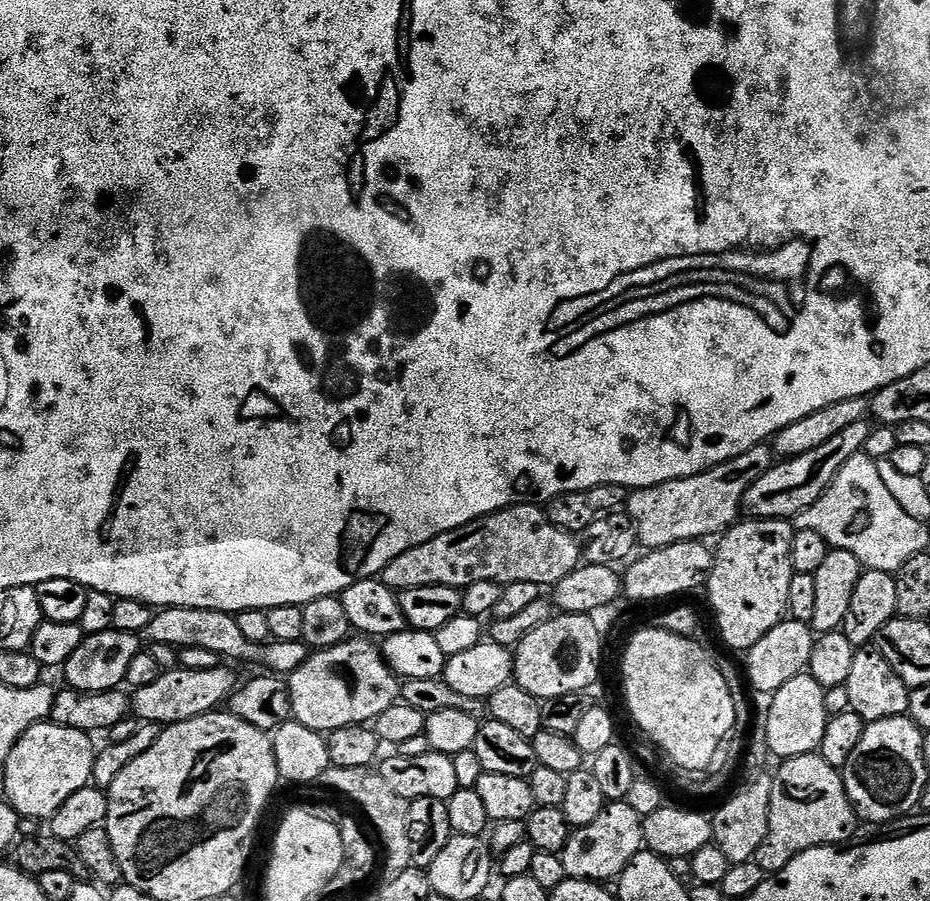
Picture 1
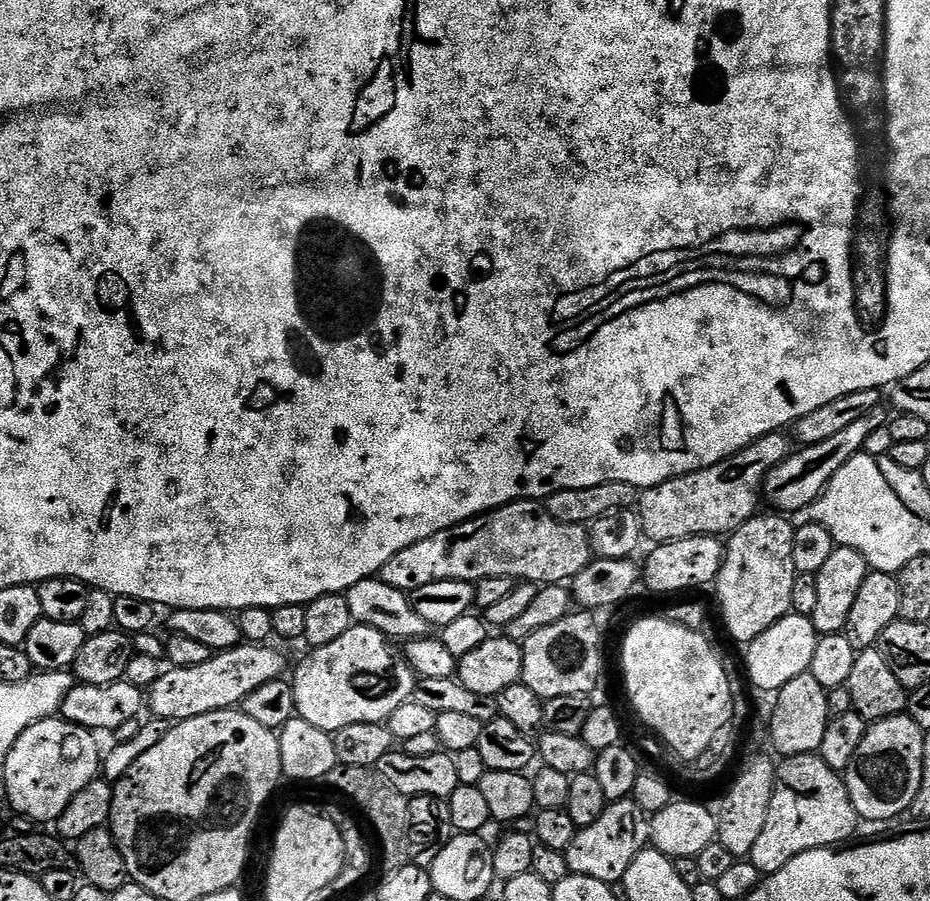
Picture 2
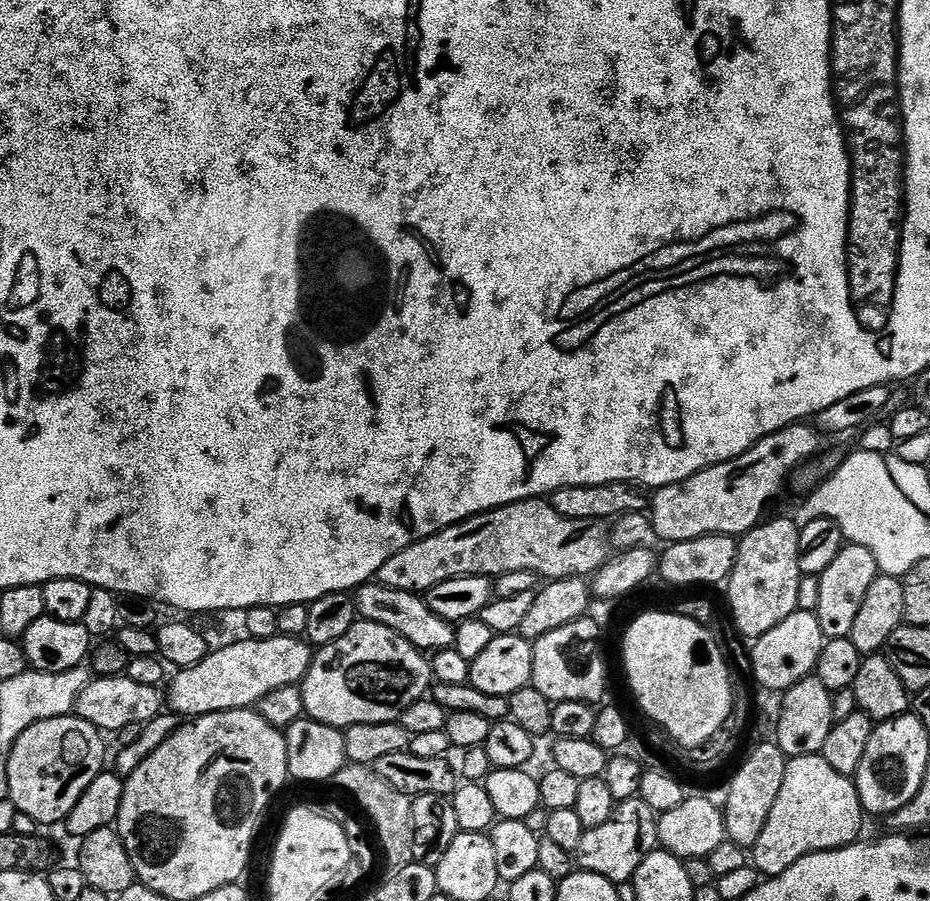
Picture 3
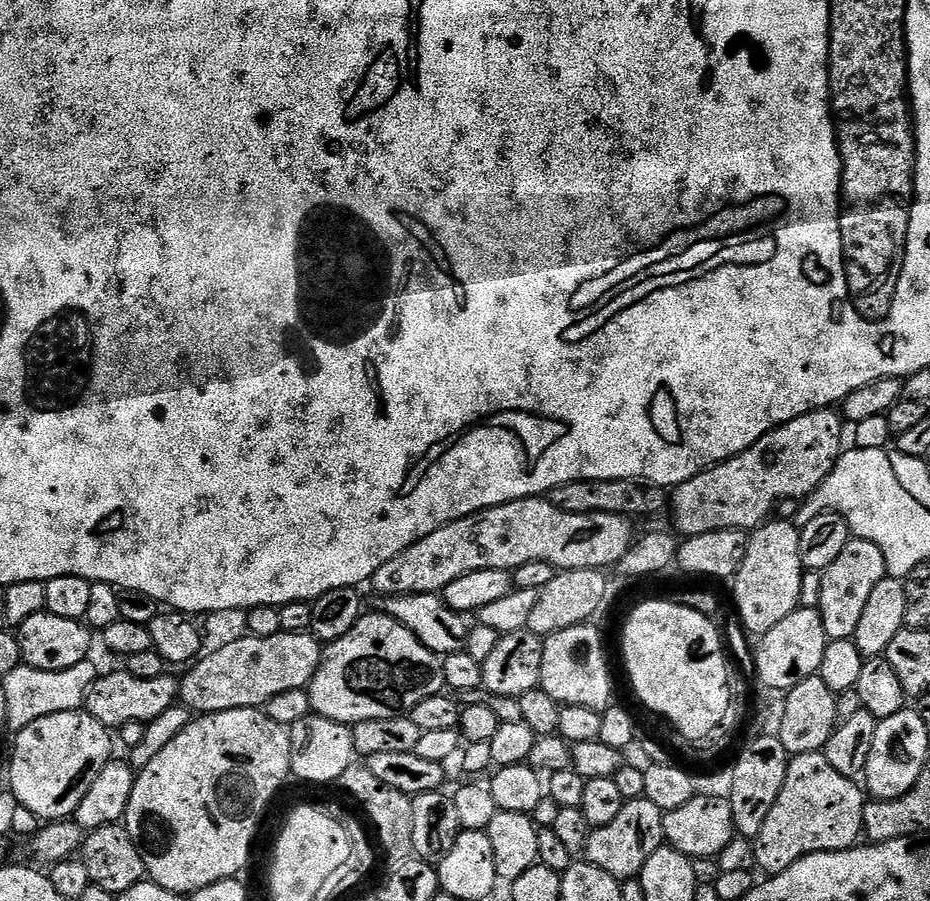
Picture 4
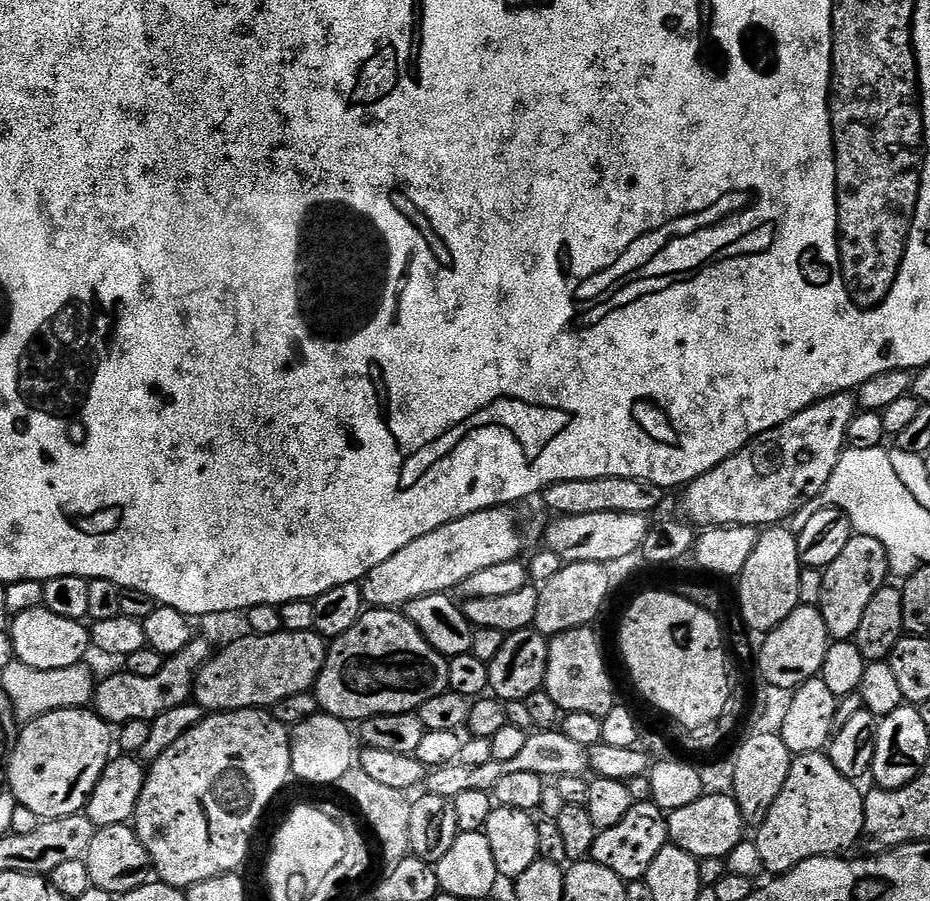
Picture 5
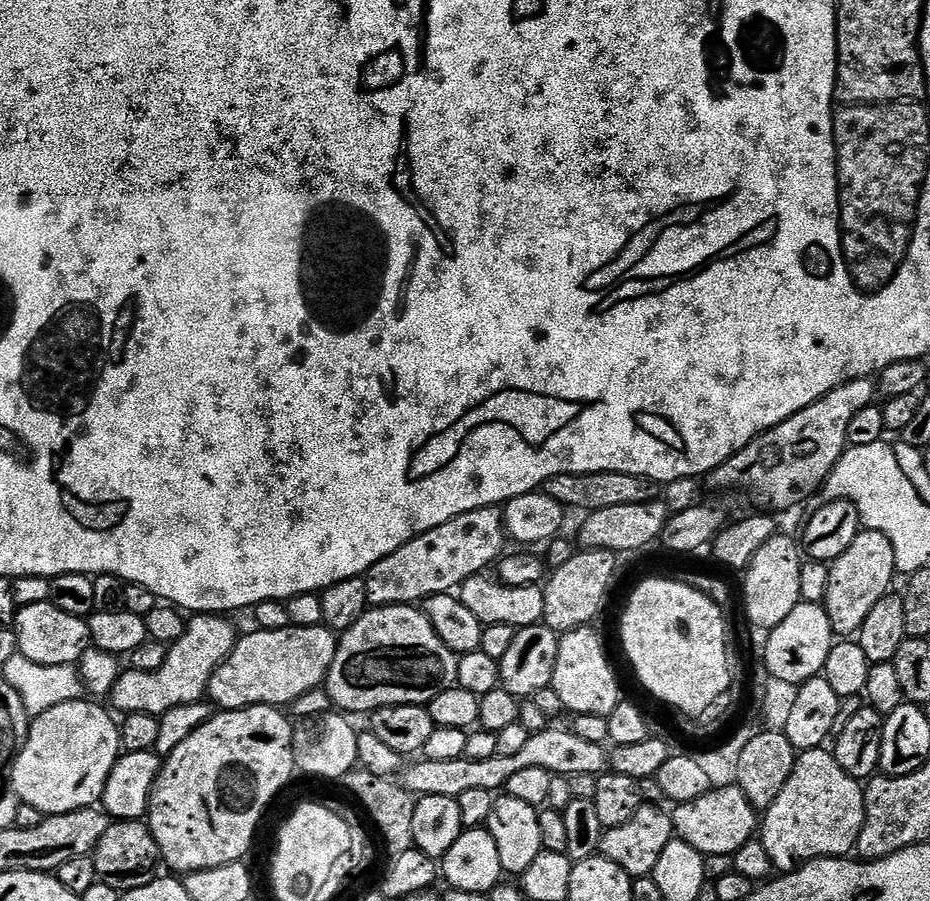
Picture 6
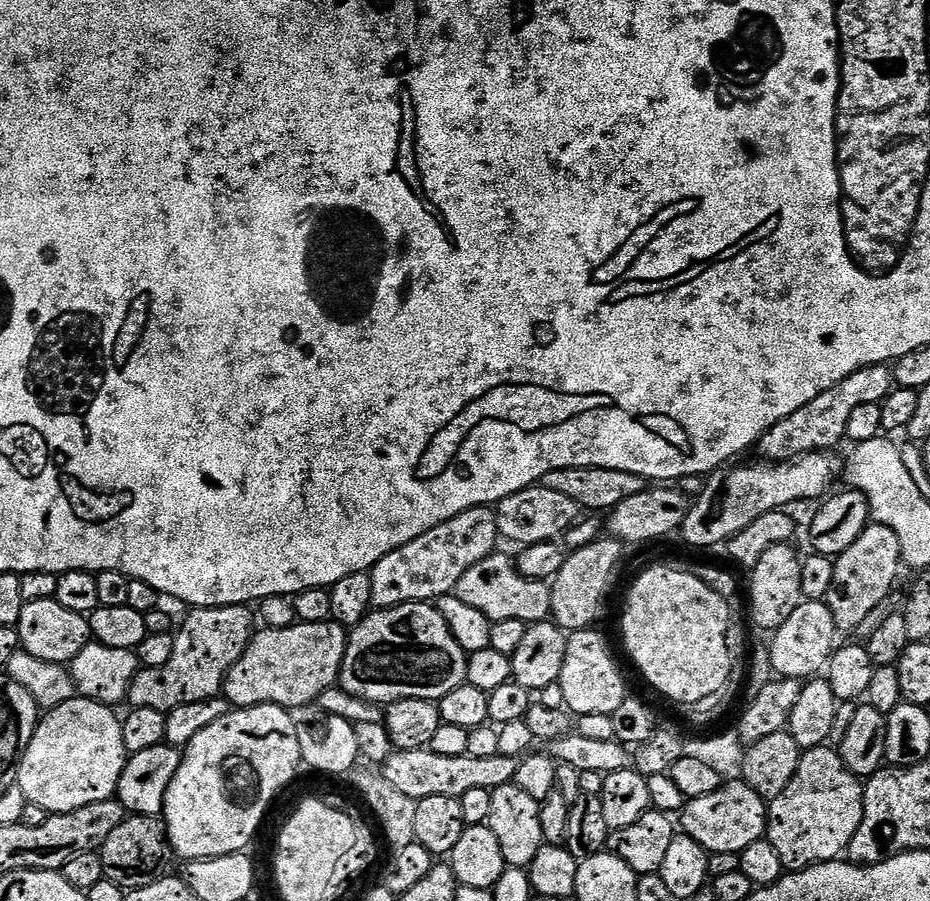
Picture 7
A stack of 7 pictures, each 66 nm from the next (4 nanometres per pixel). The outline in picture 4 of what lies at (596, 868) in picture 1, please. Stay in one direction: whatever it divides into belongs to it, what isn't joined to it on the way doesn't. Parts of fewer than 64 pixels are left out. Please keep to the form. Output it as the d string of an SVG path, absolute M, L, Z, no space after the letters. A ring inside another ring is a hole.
M643 798L627 801L607 826L598 826L588 833L588 841L582 856L585 861L598 870L606 870L614 879L627 882L628 879L639 877L642 866L650 859L654 850L665 847L664 811L654 802Z

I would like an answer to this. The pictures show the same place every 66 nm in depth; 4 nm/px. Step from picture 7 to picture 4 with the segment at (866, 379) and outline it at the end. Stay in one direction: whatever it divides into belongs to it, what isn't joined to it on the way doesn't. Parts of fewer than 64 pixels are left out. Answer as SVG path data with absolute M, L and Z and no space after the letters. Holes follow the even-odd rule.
M832 408L807 412L770 430L742 454L713 464L694 478L677 484L670 496L675 531L687 538L727 528L755 530L775 513L772 511L783 500L803 501L830 475L840 459L843 427L841 413Z

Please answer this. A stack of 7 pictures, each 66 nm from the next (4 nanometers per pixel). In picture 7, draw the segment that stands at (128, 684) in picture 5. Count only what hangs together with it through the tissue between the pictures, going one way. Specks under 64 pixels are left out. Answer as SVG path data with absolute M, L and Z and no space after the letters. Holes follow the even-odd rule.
M235 604L225 608L194 608L187 614L189 616L185 618L180 632L178 628L175 633L174 654L170 657L170 662L166 662L166 666L157 668L140 668L133 678L126 697L127 703L130 702L129 705L132 708L149 708L167 714L175 710L179 704L213 700L216 696L221 695L224 679L230 666L234 666L234 662L238 662L238 658L242 658L246 646L252 641L254 612L251 607Z

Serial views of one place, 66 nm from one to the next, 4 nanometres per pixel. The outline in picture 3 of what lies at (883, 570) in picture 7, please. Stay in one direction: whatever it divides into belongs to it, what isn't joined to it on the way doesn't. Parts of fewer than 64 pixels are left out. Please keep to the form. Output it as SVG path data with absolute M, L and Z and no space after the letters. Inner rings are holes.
M845 543L838 558L826 566L826 570L819 577L818 606L815 614L818 618L818 626L822 626L822 634L825 641L849 639L854 630L854 618L858 618L858 610L866 598L874 578L881 575L878 562L866 546Z

